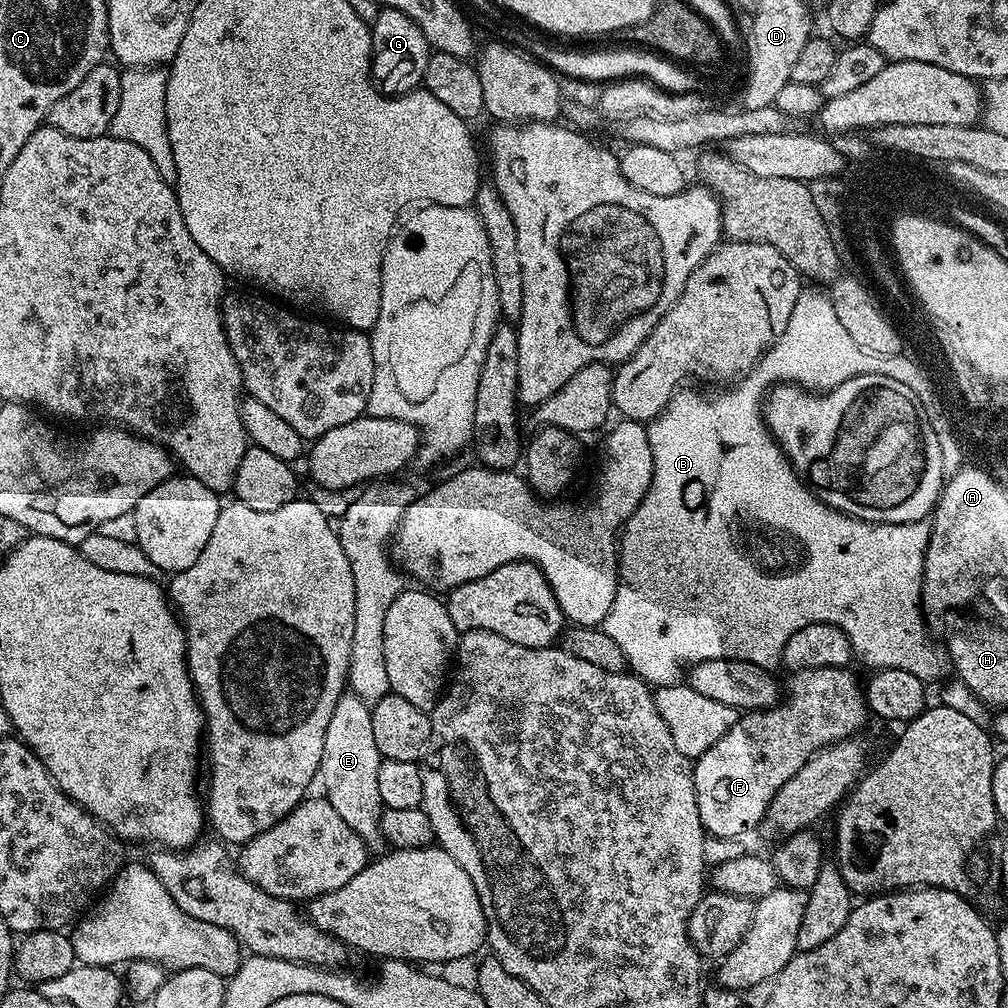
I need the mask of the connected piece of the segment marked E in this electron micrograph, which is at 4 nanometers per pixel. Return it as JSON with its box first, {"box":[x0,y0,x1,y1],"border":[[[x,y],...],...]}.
{"box":[318,691,384,849],"border":[[[345,691],[330,714],[330,726],[326,726],[326,742],[322,742],[322,762],[318,773],[324,779],[323,795],[338,810],[339,816],[362,838],[369,849],[383,849],[384,836],[380,833],[380,813],[382,805],[378,794],[378,770],[382,757],[374,742],[371,707],[353,694]]]}

